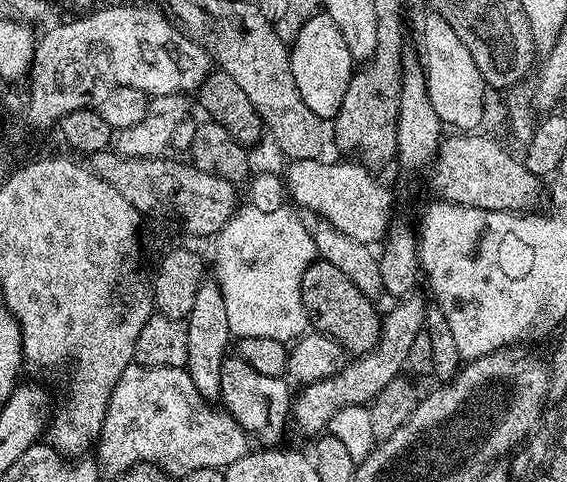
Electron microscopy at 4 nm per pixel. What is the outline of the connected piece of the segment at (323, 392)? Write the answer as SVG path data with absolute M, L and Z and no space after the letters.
M419 291L409 293L392 304L391 310L382 318L383 333L379 336L373 353L364 353L358 359L348 360L343 370L337 375L312 385L302 386L298 390L293 401L294 428L296 425L303 433L322 434L330 426L333 415L337 415L337 411L341 411L341 407L370 406L375 396L394 377L398 377L404 372L409 347L413 344L413 339L417 339L417 335L424 332L427 324L429 301L426 296L423 298L421 293Z

